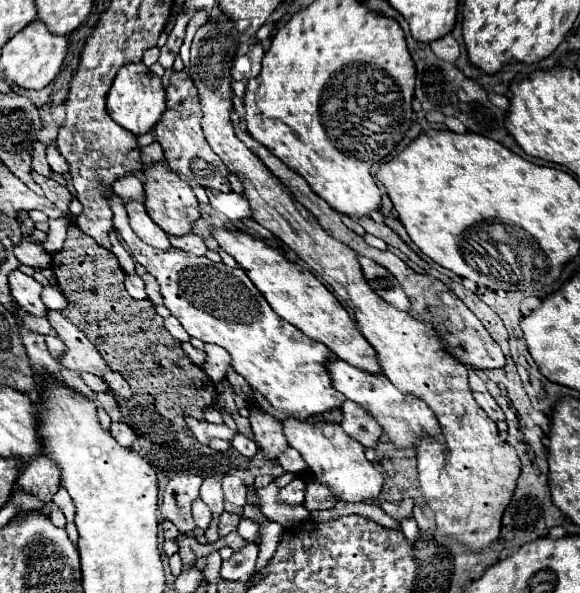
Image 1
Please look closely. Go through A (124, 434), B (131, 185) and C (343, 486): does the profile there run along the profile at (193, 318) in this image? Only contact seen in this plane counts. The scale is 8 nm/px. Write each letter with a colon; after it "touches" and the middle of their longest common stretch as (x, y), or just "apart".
A: apart
B: touches (118, 195)
C: touches (297, 418)

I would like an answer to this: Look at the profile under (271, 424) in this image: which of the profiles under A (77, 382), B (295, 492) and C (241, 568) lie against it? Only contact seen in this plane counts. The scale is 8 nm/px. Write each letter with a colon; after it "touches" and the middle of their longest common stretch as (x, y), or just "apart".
A: apart
B: apart
C: apart

